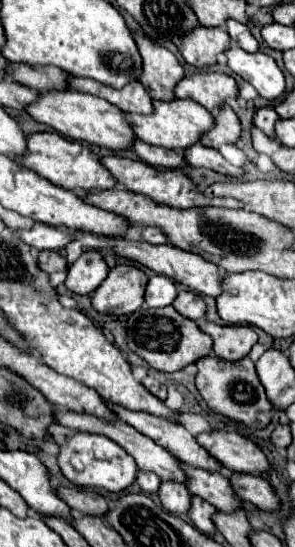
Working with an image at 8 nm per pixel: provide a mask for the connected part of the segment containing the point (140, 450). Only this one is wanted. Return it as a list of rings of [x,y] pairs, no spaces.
[[[54,410],[54,416],[56,416],[56,422],[62,424],[62,426],[70,426],[70,428],[78,428],[80,432],[90,432],[90,434],[102,434],[102,436],[108,436],[110,440],[114,440],[116,444],[120,444],[138,464],[140,470],[146,470],[146,472],[154,472],[158,474],[160,480],[164,482],[178,482],[178,484],[188,484],[188,476],[184,474],[182,470],[182,462],[178,458],[174,458],[166,448],[158,446],[156,442],[152,442],[148,436],[140,434],[136,428],[120,422],[120,420],[112,420],[112,422],[98,422],[98,418],[90,416],[90,414],[76,414],[76,412],[60,412],[60,410]]]

